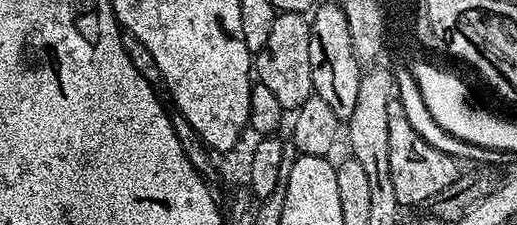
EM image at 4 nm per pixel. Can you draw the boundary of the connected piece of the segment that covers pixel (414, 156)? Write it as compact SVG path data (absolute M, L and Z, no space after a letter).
M391 96L388 100L388 168L392 168L392 189L396 191L399 207L429 203L436 192L444 192L460 176L459 163L452 155L432 147L408 124L401 100Z

